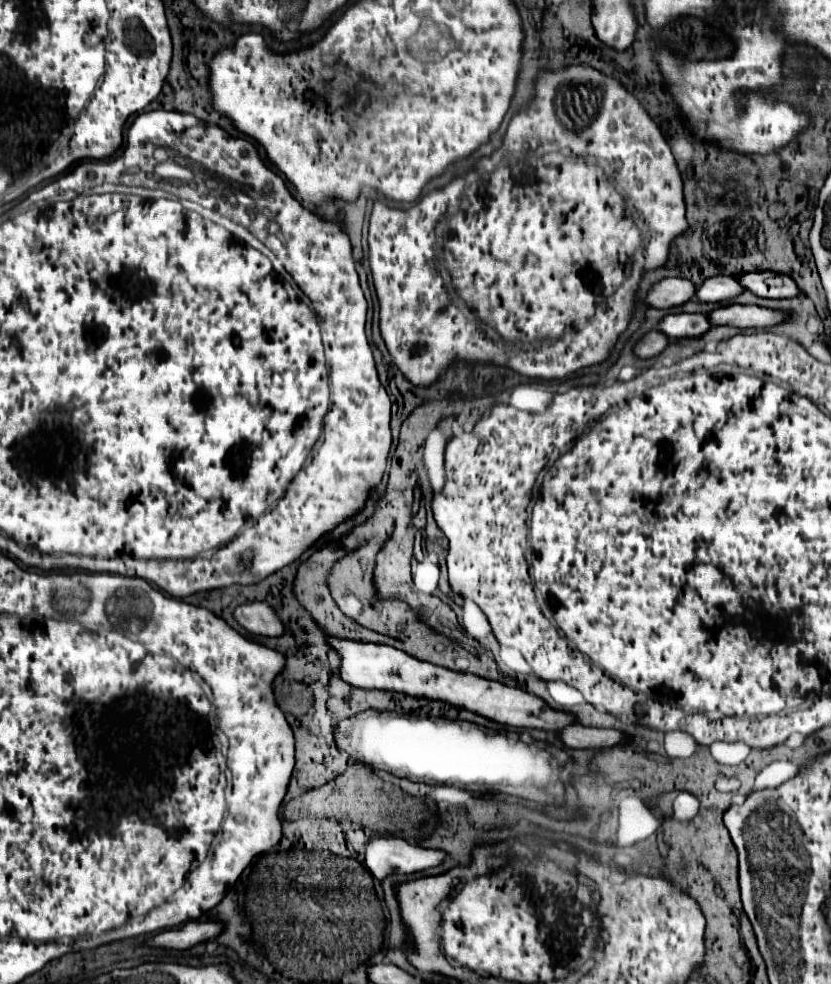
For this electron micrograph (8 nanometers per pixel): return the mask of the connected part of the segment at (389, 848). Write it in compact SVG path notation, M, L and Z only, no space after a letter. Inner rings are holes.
M374 837L366 847L366 867L378 881L390 875L426 871L442 865L446 859L446 851L412 845L400 837Z

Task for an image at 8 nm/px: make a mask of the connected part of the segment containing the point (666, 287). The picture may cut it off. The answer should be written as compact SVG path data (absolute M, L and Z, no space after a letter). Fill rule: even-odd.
M664 279L650 293L648 303L656 309L672 309L688 303L696 295L696 285L690 279Z

